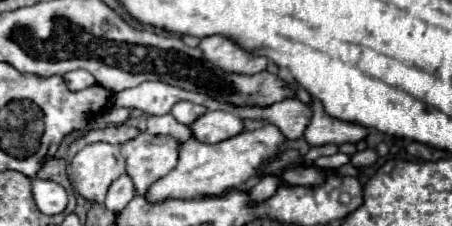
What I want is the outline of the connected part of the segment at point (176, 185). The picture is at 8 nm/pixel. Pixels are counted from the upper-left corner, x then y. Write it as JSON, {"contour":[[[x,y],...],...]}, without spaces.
{"contour":[[[266,124],[254,132],[242,132],[234,138],[222,140],[218,144],[204,144],[204,142],[190,138],[180,146],[180,156],[178,156],[176,168],[172,172],[168,172],[164,178],[156,180],[148,188],[146,200],[148,202],[166,202],[168,198],[218,196],[226,190],[238,188],[248,178],[256,176],[260,164],[266,158],[274,156],[282,144],[284,144],[282,132],[272,124]]]}

